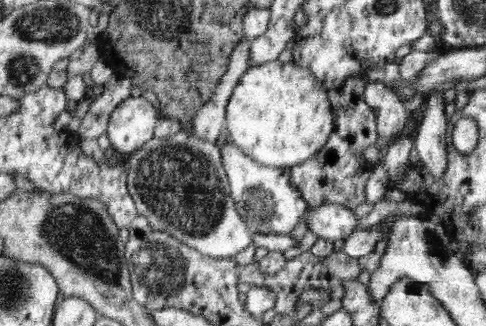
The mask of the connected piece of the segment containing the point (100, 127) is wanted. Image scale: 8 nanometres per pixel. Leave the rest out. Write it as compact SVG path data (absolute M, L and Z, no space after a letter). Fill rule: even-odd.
M114 74L105 84L101 95L97 96L89 106L89 111L82 119L78 130L79 138L99 139L105 135L111 113L131 96L131 87L134 84L128 78Z

